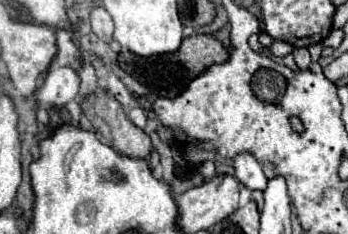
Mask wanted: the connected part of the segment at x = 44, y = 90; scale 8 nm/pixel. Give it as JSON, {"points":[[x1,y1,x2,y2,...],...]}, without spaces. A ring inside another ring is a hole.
{"points":[[71,68,49,70,45,84,37,90,35,102,47,108,65,108,79,90,79,74]]}

